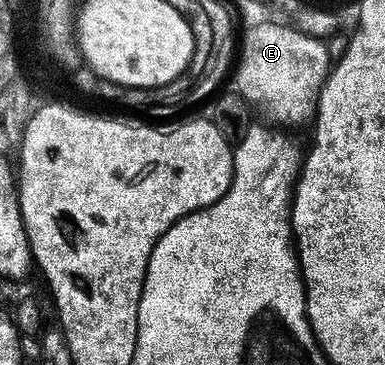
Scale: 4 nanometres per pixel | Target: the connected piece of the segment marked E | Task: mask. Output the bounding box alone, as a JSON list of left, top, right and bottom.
[234,21,330,129]

